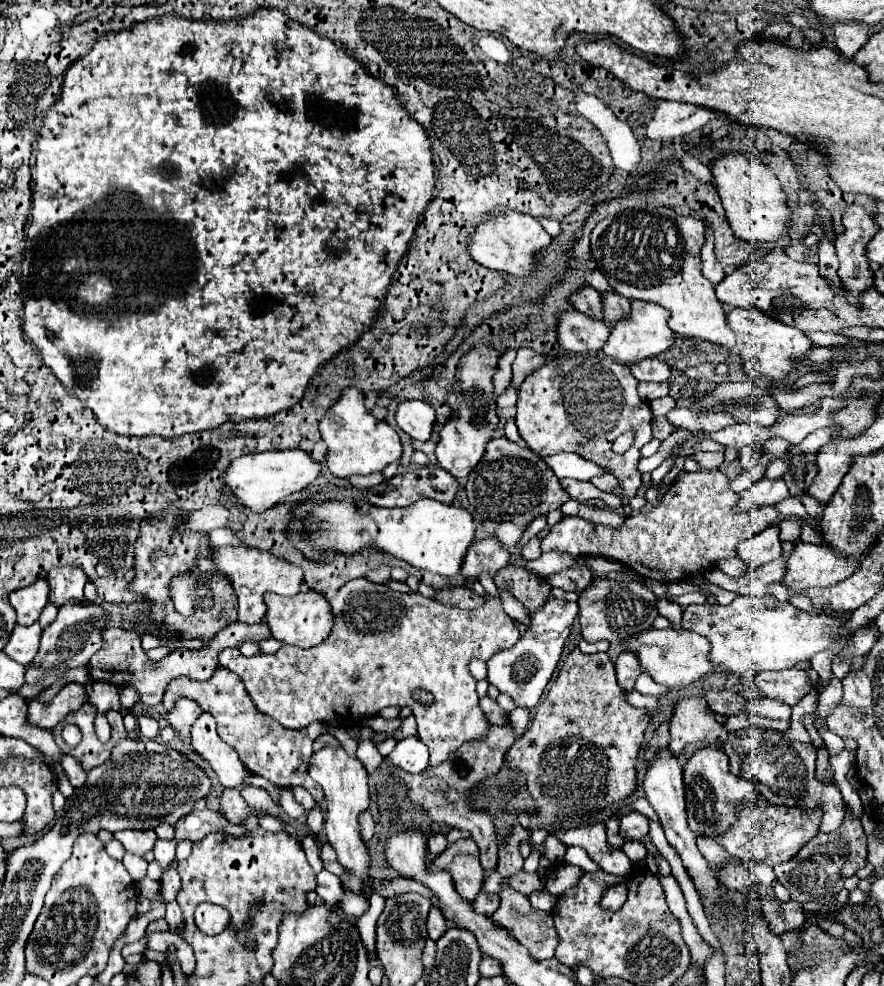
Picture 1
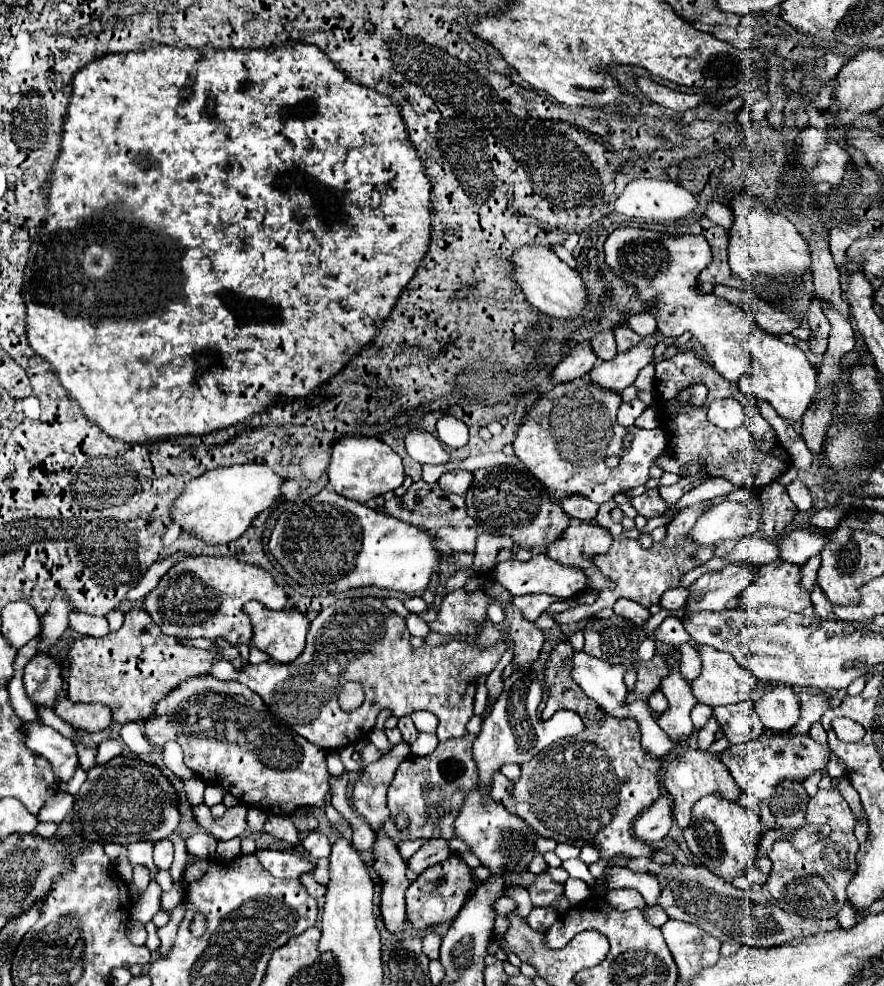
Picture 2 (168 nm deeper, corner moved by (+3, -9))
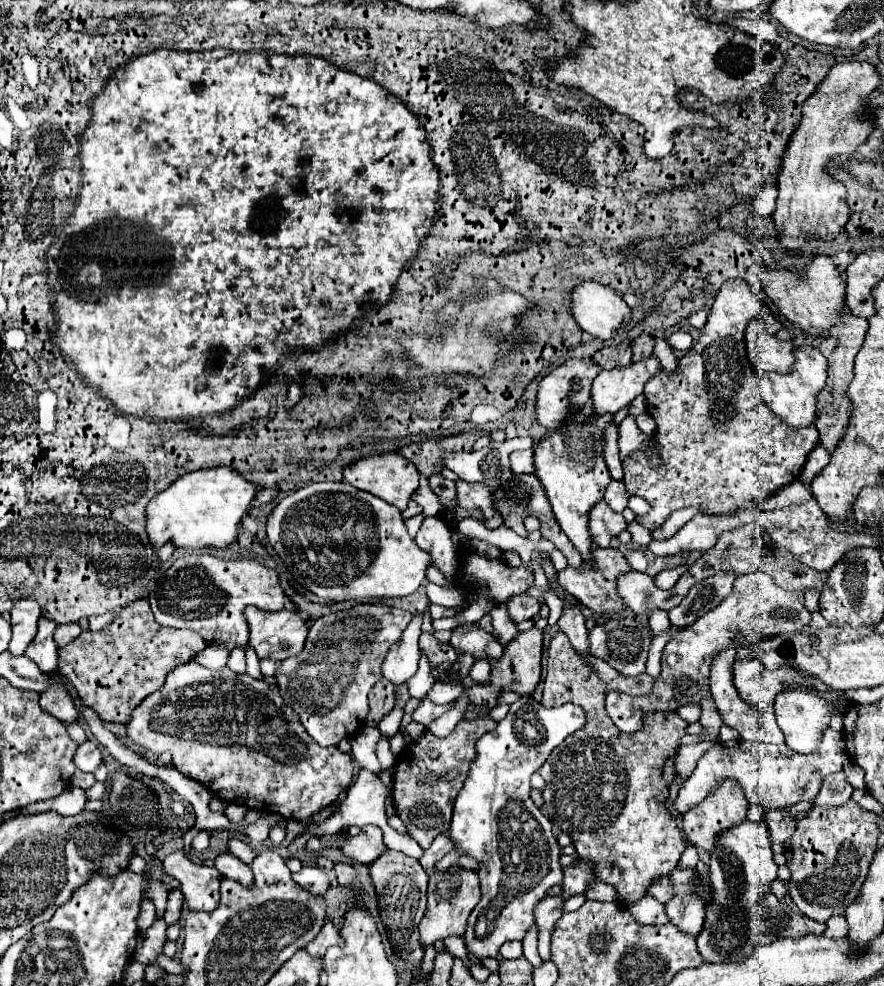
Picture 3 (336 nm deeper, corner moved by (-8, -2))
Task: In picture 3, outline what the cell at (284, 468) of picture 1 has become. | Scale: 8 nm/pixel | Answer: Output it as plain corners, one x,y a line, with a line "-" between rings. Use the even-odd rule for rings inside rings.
230,467
200,469
178,477
170,487
156,493
146,511
146,533
154,549
172,543
178,549
212,549
228,547
236,533
238,523
248,513
258,489

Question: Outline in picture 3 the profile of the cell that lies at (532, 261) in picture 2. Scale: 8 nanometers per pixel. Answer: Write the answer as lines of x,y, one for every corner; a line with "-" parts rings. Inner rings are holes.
592,281
574,287
570,303
574,303
576,323
586,333
602,341
610,341
616,329
620,329
632,317
632,309
626,305
622,295

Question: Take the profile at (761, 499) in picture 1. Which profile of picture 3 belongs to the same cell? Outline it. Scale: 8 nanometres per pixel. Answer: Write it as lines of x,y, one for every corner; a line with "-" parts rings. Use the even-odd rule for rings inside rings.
694,515
678,533
664,541
652,541
648,549
654,555
678,555
688,551
708,551
714,547
716,535
740,527
740,515

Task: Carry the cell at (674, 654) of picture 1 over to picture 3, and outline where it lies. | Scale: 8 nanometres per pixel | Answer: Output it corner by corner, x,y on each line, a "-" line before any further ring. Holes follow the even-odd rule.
738,659
734,661
734,687
740,693
740,699
750,707
772,705
776,695
786,687
814,687
812,677
794,667
768,669
758,659

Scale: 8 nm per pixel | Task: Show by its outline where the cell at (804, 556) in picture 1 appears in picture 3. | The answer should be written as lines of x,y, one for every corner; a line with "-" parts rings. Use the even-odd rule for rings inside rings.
766,573
740,575
734,581
732,593
710,613
696,623
684,627
664,647
662,673
654,681
652,693
646,697
630,697
625,693
610,691
605,699
605,709
622,733
634,733
642,729
642,717
654,711
676,711
686,703
700,705
710,697
710,665
714,657
724,649
738,649
740,645
756,643
758,639
772,639
782,633
802,631
810,623
810,613
804,607
802,595
790,595
774,583

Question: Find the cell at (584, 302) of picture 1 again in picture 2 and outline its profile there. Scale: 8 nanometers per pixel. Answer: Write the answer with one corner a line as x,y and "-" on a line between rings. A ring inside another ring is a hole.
601,330
597,334
591,336
591,346
595,350
595,354
599,356
599,360
607,360
607,358
613,358
617,354
617,348
615,348
615,336
611,330

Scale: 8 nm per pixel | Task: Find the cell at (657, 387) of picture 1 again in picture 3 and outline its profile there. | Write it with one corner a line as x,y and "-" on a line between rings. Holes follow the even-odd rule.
626,417
620,423
620,457
626,457
628,453
636,451
636,449
646,449
650,453
650,463
652,465
660,465
660,457
654,451
652,439
648,435
642,435
636,427
634,427
634,417

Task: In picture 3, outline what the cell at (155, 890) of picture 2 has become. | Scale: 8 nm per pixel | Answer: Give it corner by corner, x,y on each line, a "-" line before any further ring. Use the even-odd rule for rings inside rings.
158,919
146,933
140,935
138,945
134,949
134,961
142,965
154,963
164,951
164,943
166,943
166,923
164,919

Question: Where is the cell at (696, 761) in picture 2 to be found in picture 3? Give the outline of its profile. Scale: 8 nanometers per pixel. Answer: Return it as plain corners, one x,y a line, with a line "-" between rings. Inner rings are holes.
722,783
722,787
718,787
718,791
714,795
710,795
710,799
706,799
706,803
702,803
702,807
694,807
684,815
682,831
684,831
684,837
688,839
688,843
710,853
714,849
716,837
722,835
724,831
740,825
746,819
746,815
748,815
748,803
742,795
742,789
736,783

